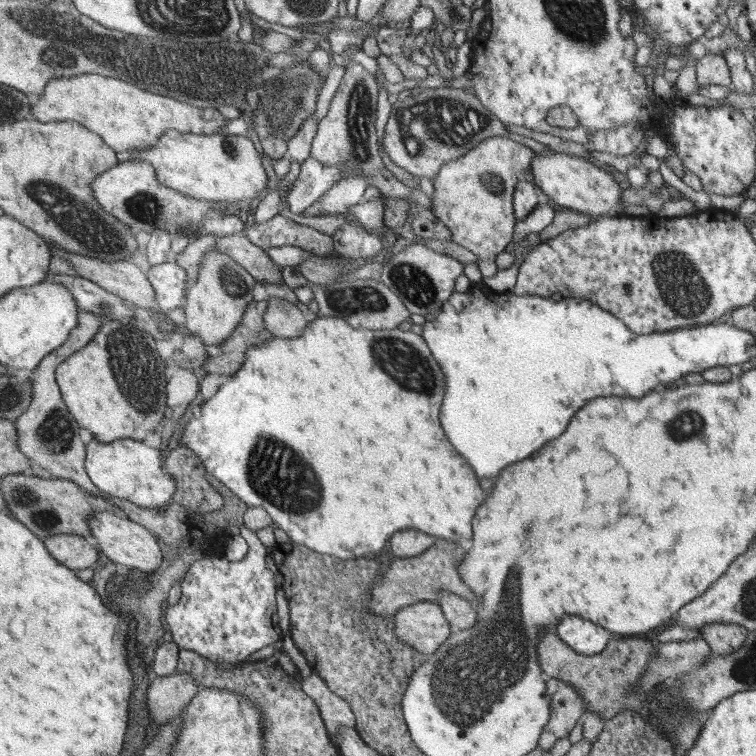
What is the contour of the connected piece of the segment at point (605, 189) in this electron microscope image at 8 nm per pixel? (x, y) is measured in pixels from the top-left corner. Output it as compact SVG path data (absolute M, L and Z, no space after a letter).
M555 151L542 155L536 154L530 170L535 180L534 184L542 189L550 201L555 201L562 207L591 214L596 218L626 215L625 206L621 203L624 189L621 184L616 182L611 173L596 167L582 157Z

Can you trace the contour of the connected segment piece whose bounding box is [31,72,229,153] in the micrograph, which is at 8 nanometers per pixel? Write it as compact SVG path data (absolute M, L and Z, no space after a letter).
M81 74L52 79L40 96L31 103L32 118L39 121L74 121L88 127L118 152L145 150L154 146L169 130L195 135L223 132L228 118L218 109L188 104L176 99L152 94L135 84L107 77L105 74Z

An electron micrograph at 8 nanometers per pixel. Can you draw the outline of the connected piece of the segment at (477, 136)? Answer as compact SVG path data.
M452 87L424 89L414 97L408 96L404 100L391 104L383 145L390 160L396 166L404 168L416 179L422 176L422 178L434 180L446 163L464 156L484 139L506 136L506 131L505 124L493 112L490 112L473 93Z

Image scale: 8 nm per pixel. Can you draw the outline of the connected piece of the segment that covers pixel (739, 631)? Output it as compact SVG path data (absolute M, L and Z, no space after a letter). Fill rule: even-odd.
M713 622L707 624L700 636L710 645L713 654L726 656L736 652L745 642L749 630L739 624L729 622Z

